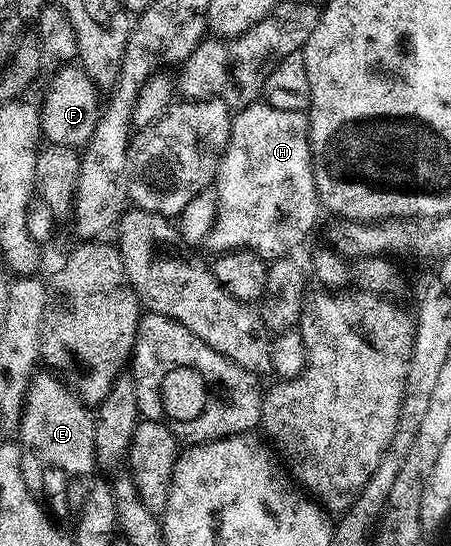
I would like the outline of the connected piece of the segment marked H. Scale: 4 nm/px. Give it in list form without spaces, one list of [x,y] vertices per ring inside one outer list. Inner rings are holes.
[[[255,103],[253,105],[245,105],[233,114],[230,123],[230,138],[226,144],[226,150],[222,156],[222,161],[218,165],[218,176],[216,178],[216,188],[218,191],[218,214],[216,215],[216,223],[212,227],[212,231],[208,231],[204,245],[205,248],[211,249],[211,254],[227,253],[233,249],[251,249],[256,255],[260,255],[263,261],[269,263],[293,254],[294,248],[309,235],[314,229],[314,224],[318,221],[318,209],[320,210],[320,202],[318,192],[316,191],[316,183],[314,182],[314,158],[310,155],[310,122],[306,113],[300,111],[280,111],[280,107],[272,107],[265,103]]]

